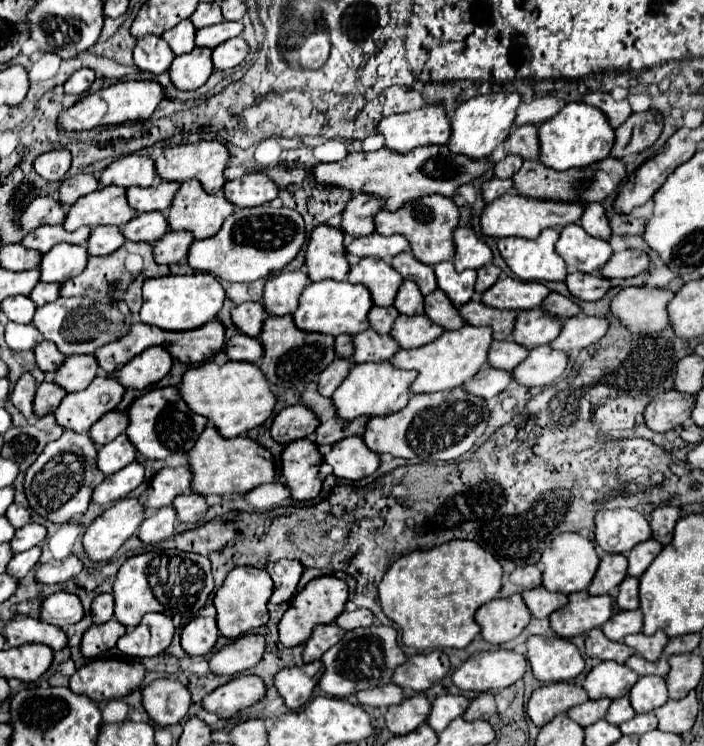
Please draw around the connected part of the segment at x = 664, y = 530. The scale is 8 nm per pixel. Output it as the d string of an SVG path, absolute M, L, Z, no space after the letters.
M660 506L650 516L652 538L660 540L660 544L668 544L672 540L672 528L680 518L680 508L674 506Z

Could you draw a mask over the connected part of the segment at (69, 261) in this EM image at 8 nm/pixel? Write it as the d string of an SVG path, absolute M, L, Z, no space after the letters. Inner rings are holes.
M58 244L42 256L42 282L66 282L88 264L88 250L84 244Z

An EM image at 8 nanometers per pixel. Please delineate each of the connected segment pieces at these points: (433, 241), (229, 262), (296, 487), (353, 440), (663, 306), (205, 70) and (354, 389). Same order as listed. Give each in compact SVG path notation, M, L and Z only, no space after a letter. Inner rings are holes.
M438 194L412 200L410 204L406 204L404 208L400 208L396 212L382 210L374 218L376 232L380 232L384 236L392 236L392 234L408 236L408 242L410 242L410 248L412 248L414 256L418 256L418 260L422 260L426 264L432 264L432 266L438 264L438 262L454 260L454 254L456 254L454 230L458 228L458 222L460 222L458 206L450 198L438 196Z
M272 206L236 208L218 234L204 240L194 240L188 252L188 264L228 282L254 282L280 272L296 258L304 242L306 224L296 210Z
M310 438L290 442L282 452L282 476L294 500L314 500L322 490L318 470L322 454Z
M350 436L332 446L328 454L324 454L324 462L334 468L334 476L344 480L362 480L372 476L382 458L378 452L370 450L360 436Z
M624 288L612 300L612 312L634 334L662 332L670 326L668 302L672 298L674 292L666 288Z
M194 48L194 52L174 58L168 72L170 72L172 84L178 90L196 90L208 80L212 70L214 70L214 66L210 60L210 50Z
M390 360L370 362L370 364L356 364L350 370L350 376L346 376L346 380L338 386L332 400L338 408L338 414L346 420L352 420L352 418L362 416L362 414L368 414L368 416L392 414L392 412L402 410L408 404L410 384L414 382L416 376L418 376L418 372L396 368Z

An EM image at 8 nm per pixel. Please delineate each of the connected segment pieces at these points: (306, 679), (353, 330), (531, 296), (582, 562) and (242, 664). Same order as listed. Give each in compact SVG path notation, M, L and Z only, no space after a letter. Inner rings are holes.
M322 662L282 668L280 672L274 674L274 686L278 694L284 698L286 706L290 710L298 710L310 700L320 674L322 674Z
M320 280L310 282L304 292L298 310L292 314L294 324L304 332L322 332L322 334L358 334L370 328L368 312L374 306L370 290L362 284L350 284L350 282L338 282L338 280Z
M500 278L492 288L488 288L480 300L492 308L512 308L528 310L544 302L550 290L542 282L522 282L514 278Z
M566 532L562 536L556 536L552 540L552 544L542 552L540 562L544 564L544 572L542 572L542 586L550 592L562 592L562 594L570 594L570 592L580 592L586 590L586 586L590 584L596 568L598 568L598 556L594 552L594 546L588 538L582 538L574 532Z
M244 634L236 642L226 644L218 652L214 652L208 660L210 670L214 674L236 676L258 664L264 654L264 638L260 634Z

